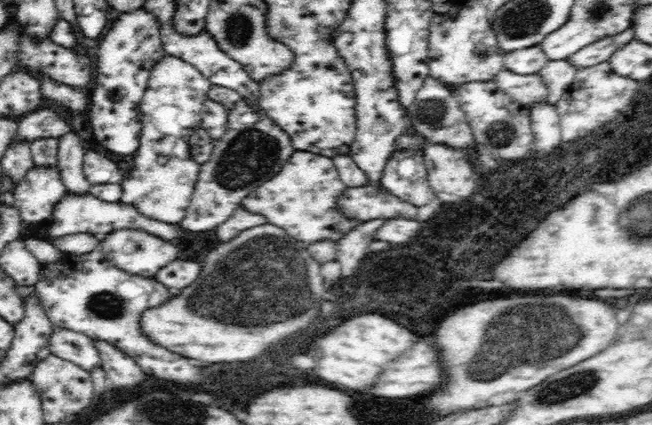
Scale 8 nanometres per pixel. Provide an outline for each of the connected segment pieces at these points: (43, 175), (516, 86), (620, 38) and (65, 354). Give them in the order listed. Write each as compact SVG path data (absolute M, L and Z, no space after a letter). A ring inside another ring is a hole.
M34 166L13 188L14 207L25 225L26 236L30 228L39 226L52 218L57 206L67 190L57 166Z
M502 70L494 78L494 82L500 90L504 90L504 93L522 105L530 106L549 102L548 88L546 88L544 80L538 74L520 76L520 74L514 74L510 70Z
M630 26L622 34L598 40L594 44L586 46L586 48L581 48L578 54L572 54L572 58L568 58L568 62L574 64L574 66L580 66L580 68L604 62L604 60L608 60L612 56L612 52L616 48L622 48L622 44L628 44L628 40L632 40L632 38L636 38L636 36L634 36L634 28Z
M55 328L47 341L51 355L74 362L88 372L102 364L100 351L89 336L70 329Z

